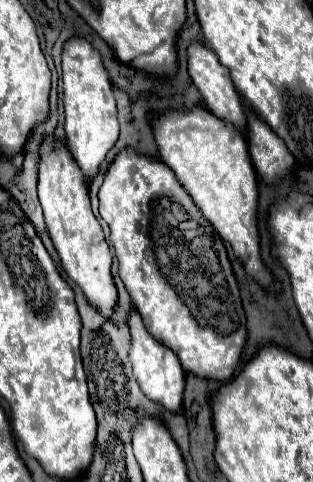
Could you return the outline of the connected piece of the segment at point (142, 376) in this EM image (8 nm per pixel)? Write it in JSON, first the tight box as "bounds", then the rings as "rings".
{"bounds":[128,309,184,411],"rings":[[[132,309],[128,313],[128,327],[130,327],[130,335],[132,335],[130,363],[132,363],[134,377],[142,389],[142,393],[168,411],[180,411],[182,393],[184,393],[184,369],[180,367],[180,361],[168,347],[164,347],[156,339],[152,339],[152,335],[146,331],[142,317],[138,315],[136,309]]]}

